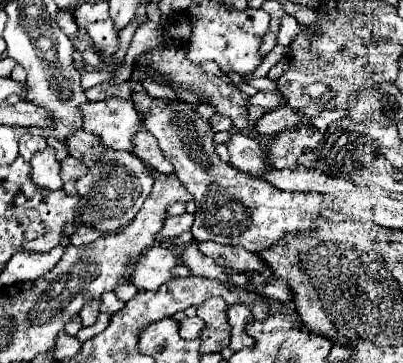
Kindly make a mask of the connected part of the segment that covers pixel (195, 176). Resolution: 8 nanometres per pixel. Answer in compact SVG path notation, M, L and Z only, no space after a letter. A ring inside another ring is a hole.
M132 94L132 102L138 114L144 118L144 128L152 132L160 144L164 156L172 162L176 176L194 196L196 214L192 224L192 236L196 242L220 242L238 244L250 252L262 252L286 234L314 232L316 220L322 218L324 198L320 194L294 194L270 186L264 178L242 174L230 164L224 164L216 154L214 130L208 120L204 120L196 106L182 100L154 100L150 94ZM314 202L314 212L310 208Z

